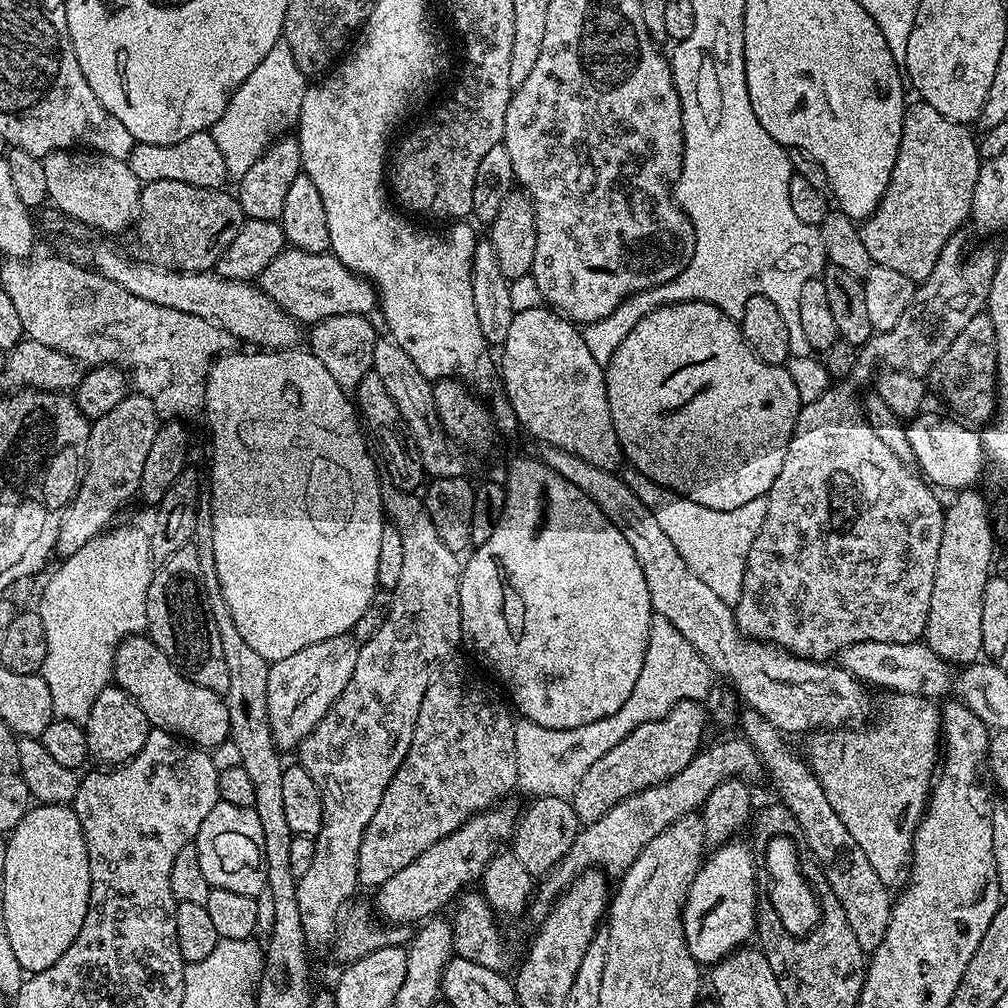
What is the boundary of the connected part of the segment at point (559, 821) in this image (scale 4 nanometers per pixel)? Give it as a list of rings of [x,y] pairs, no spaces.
[[[537,796],[531,803],[532,805],[517,819],[510,841],[510,851],[516,855],[518,862],[522,862],[522,866],[526,866],[533,878],[544,878],[553,868],[558,867],[570,846],[574,846],[574,838],[580,833],[582,825],[578,814],[574,814],[571,799],[562,796]]]

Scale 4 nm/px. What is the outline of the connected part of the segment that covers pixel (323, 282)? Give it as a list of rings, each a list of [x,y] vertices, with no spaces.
[[[291,246],[285,247],[284,251],[278,254],[278,258],[274,258],[274,262],[270,262],[266,270],[262,270],[258,278],[258,287],[300,326],[311,326],[326,318],[334,318],[342,314],[368,316],[372,312],[375,313],[378,308],[378,297],[371,282],[366,277],[349,270],[338,257],[328,252],[310,254],[306,250],[298,250]]]

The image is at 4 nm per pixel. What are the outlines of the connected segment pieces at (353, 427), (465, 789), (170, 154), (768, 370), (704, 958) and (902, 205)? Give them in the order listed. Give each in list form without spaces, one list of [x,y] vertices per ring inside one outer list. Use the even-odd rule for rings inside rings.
[[[303,347],[246,351],[250,352],[233,350],[217,356],[212,361],[212,366],[208,369],[208,379],[204,382],[203,411],[208,412],[208,424],[212,427],[210,546],[214,550],[214,570],[218,570],[222,598],[229,607],[230,616],[234,618],[234,625],[247,645],[271,662],[290,658],[290,654],[298,654],[298,650],[306,650],[306,646],[326,642],[326,638],[342,636],[355,629],[358,618],[362,618],[362,610],[370,606],[370,598],[374,598],[378,590],[378,549],[382,543],[386,517],[380,493],[382,476],[381,473],[380,476],[376,473],[376,464],[368,453],[368,444],[364,441],[365,433],[349,393],[343,392],[338,382],[334,382],[334,378],[326,371],[326,366],[322,366],[322,362],[314,358],[312,351]]]
[[[452,658],[435,673],[414,726],[410,750],[398,766],[370,826],[366,826],[362,846],[358,850],[358,880],[369,890],[386,883],[402,866],[410,866],[422,850],[430,850],[434,842],[458,830],[473,816],[493,807],[511,788],[517,787],[514,754],[514,712],[499,691],[495,692],[468,664]]]
[[[211,131],[195,132],[190,134],[190,138],[182,138],[182,142],[174,142],[166,146],[133,143],[127,161],[130,170],[134,170],[134,174],[144,184],[165,180],[186,182],[190,186],[223,189],[224,180],[229,179],[226,161],[222,159],[222,150],[218,150],[218,142],[214,142]]]
[[[680,300],[676,304],[663,304],[646,314],[632,330],[622,338],[618,350],[610,358],[604,368],[606,382],[606,398],[610,402],[610,418],[614,422],[614,430],[618,434],[620,451],[623,459],[628,460],[635,471],[646,474],[655,484],[676,492],[688,500],[698,502],[698,506],[706,506],[710,510],[738,510],[738,506],[746,506],[746,502],[754,502],[754,498],[767,497],[770,486],[774,486],[774,478],[782,470],[784,452],[788,448],[788,439],[796,425],[796,419],[802,407],[798,394],[798,386],[794,386],[794,378],[790,378],[787,367],[762,362],[752,353],[751,346],[744,341],[739,323],[731,320],[728,312],[718,310],[710,302],[697,300]]]
[[[736,843],[721,844],[701,863],[694,882],[688,891],[688,901],[684,904],[684,937],[688,943],[690,954],[695,958],[696,963],[701,966],[720,963],[731,952],[747,945],[753,939],[756,931],[756,905],[758,903],[756,864],[752,861],[751,850],[744,844]]]
[[[923,102],[909,103],[904,109],[904,125],[902,126],[902,142],[898,146],[898,158],[894,162],[894,170],[890,174],[890,182],[886,186],[886,190],[882,194],[882,198],[878,202],[878,206],[872,211],[872,215],[859,225],[860,237],[866,245],[866,251],[870,253],[873,265],[881,264],[882,266],[890,266],[890,270],[898,270],[898,274],[906,274],[906,278],[910,278],[913,282],[922,282],[930,274],[930,270],[934,270],[934,266],[938,262],[938,258],[942,254],[942,250],[947,246],[948,241],[957,235],[956,232],[963,226],[972,215],[972,199],[974,198],[974,186],[978,182],[978,174],[980,173],[980,150],[978,147],[977,137],[972,137],[972,128],[967,124],[959,124],[950,118],[946,118],[942,114],[938,114],[938,110],[934,110],[934,106]]]

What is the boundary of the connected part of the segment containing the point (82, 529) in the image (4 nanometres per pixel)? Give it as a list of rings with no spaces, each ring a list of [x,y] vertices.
[[[130,394],[114,410],[102,414],[102,418],[91,421],[92,429],[88,439],[88,459],[84,469],[84,475],[80,478],[80,485],[74,494],[74,498],[68,504],[67,510],[60,523],[60,538],[58,541],[59,551],[71,554],[82,550],[90,538],[99,536],[113,523],[116,511],[127,502],[131,496],[135,497],[140,490],[142,482],[142,469],[146,463],[146,454],[150,454],[150,445],[154,442],[154,434],[158,427],[158,417],[154,402],[150,398],[139,394]]]

